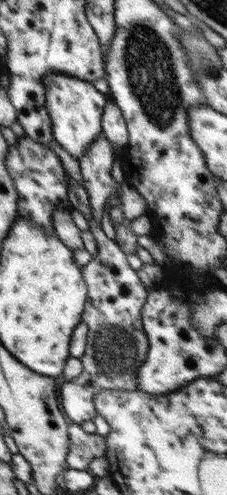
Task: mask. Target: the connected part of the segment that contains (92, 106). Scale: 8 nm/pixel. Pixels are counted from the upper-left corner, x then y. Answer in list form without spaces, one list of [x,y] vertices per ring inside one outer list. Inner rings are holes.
[[[50,74],[44,76],[46,84],[45,105],[51,124],[53,140],[55,140],[74,160],[79,161],[85,151],[102,135],[101,119],[108,97],[96,90],[89,82],[66,76],[66,74]]]

